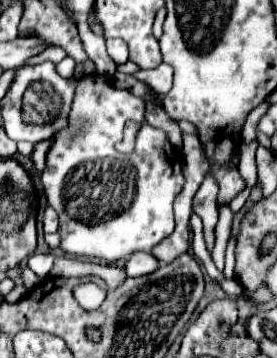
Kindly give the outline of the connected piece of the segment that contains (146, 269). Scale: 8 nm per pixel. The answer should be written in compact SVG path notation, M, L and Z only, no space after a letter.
M142 252L142 254L132 254L124 268L128 276L146 276L146 274L152 274L158 266L160 262L150 252Z

